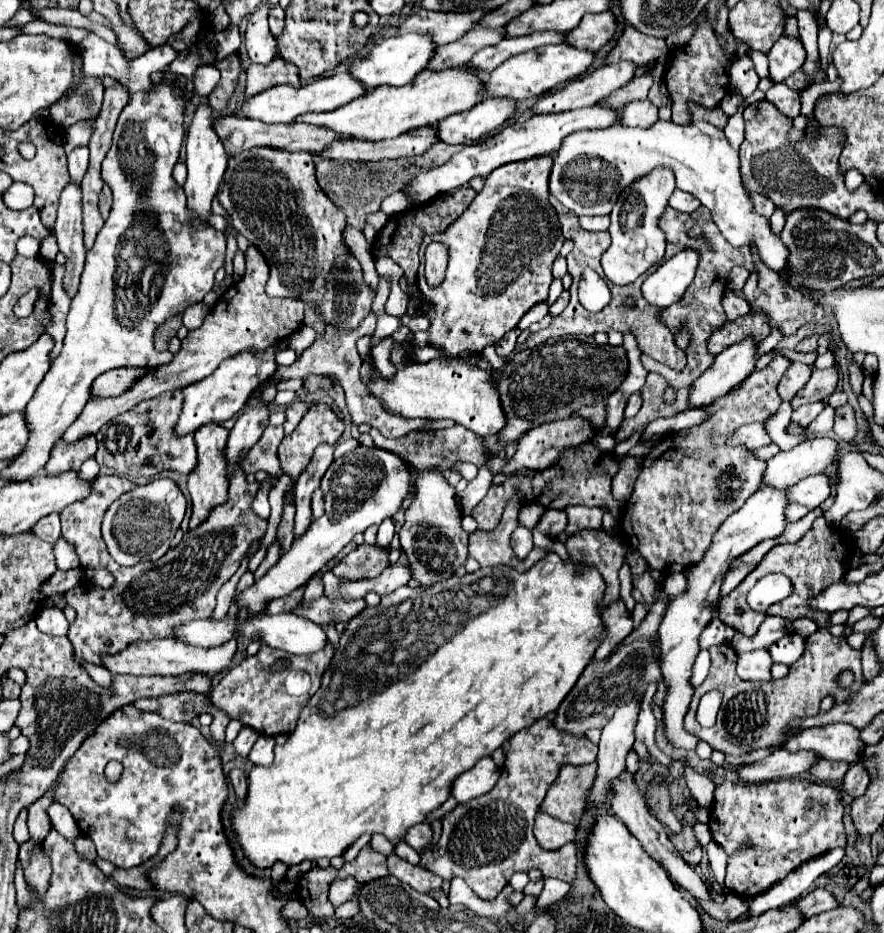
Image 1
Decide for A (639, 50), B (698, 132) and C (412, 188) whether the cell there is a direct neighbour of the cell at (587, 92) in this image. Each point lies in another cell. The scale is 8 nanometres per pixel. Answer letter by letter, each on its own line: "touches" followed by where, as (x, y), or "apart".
A: touches (623, 60)
B: apart
C: touches (565, 111)

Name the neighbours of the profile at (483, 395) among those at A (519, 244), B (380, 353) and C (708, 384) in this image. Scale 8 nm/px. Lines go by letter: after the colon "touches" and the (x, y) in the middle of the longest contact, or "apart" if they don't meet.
A: touches (448, 358)
B: touches (392, 362)
C: apart

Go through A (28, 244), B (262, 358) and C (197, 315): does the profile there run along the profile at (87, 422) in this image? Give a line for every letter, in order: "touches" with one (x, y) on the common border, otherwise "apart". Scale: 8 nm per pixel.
A: apart
B: touches (231, 358)
C: touches (202, 323)

